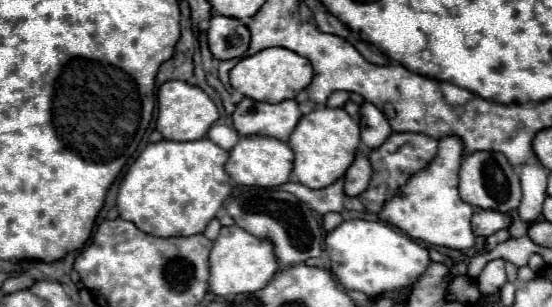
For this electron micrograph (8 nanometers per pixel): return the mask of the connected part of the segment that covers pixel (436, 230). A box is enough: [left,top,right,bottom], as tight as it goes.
[378,137,474,251]

